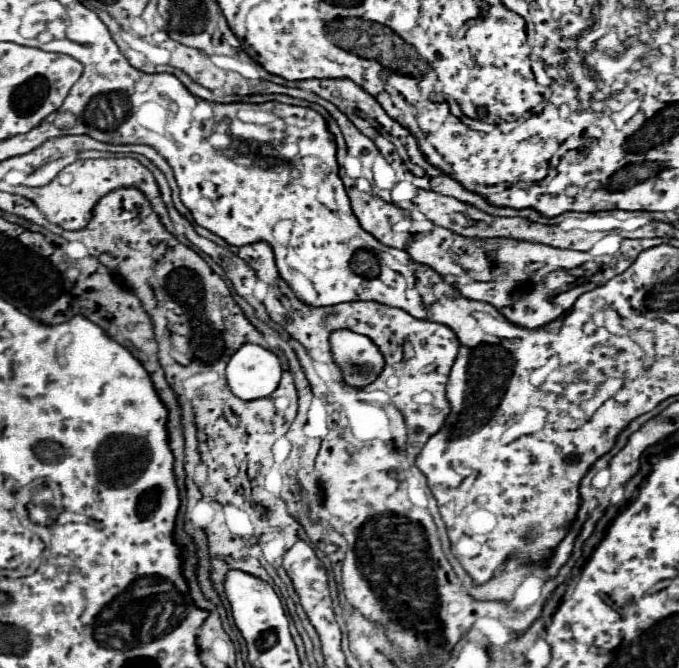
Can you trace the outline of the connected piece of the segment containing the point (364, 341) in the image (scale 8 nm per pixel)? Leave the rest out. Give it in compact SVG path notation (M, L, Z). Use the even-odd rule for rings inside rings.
M338 330L330 336L330 348L333 360L350 386L366 386L374 382L383 370L384 358L367 336Z

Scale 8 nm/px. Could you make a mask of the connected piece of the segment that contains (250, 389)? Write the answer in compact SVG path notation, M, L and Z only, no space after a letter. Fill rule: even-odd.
M242 344L226 366L230 390L242 400L264 398L272 394L280 382L280 360L272 350L258 344Z

